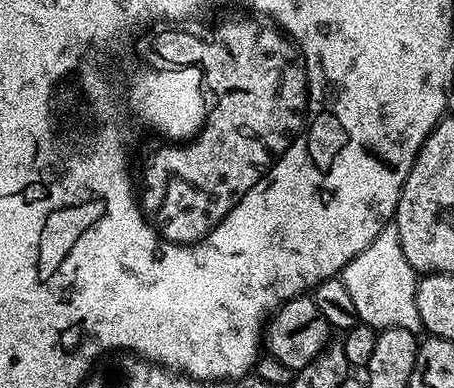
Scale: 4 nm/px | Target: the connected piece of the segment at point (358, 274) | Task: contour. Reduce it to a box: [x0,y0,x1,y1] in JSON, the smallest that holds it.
[341,221,422,333]

